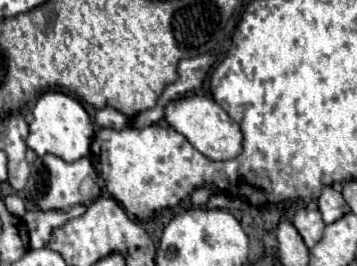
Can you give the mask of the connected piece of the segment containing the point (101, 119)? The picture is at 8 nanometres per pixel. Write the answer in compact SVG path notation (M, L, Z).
M104 106L100 110L96 110L94 114L94 120L98 126L108 126L108 128L116 128L116 130L122 130L122 128L128 128L130 126L130 118L120 114L118 110L110 108L110 106Z

